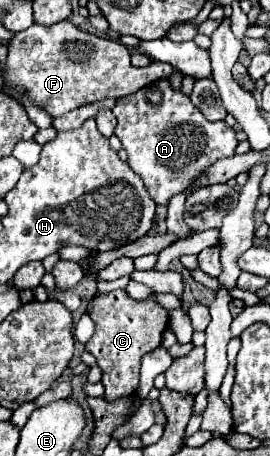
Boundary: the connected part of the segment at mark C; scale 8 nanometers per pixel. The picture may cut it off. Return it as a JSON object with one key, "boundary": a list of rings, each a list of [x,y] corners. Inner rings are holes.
{"boundary":[[[124,290],[98,294],[88,304],[88,316],[96,324],[96,332],[86,344],[86,350],[96,358],[102,370],[102,384],[106,388],[104,400],[114,402],[122,396],[134,396],[140,384],[142,356],[162,344],[162,334],[168,328],[168,310],[148,298],[144,302],[132,300]]]}

